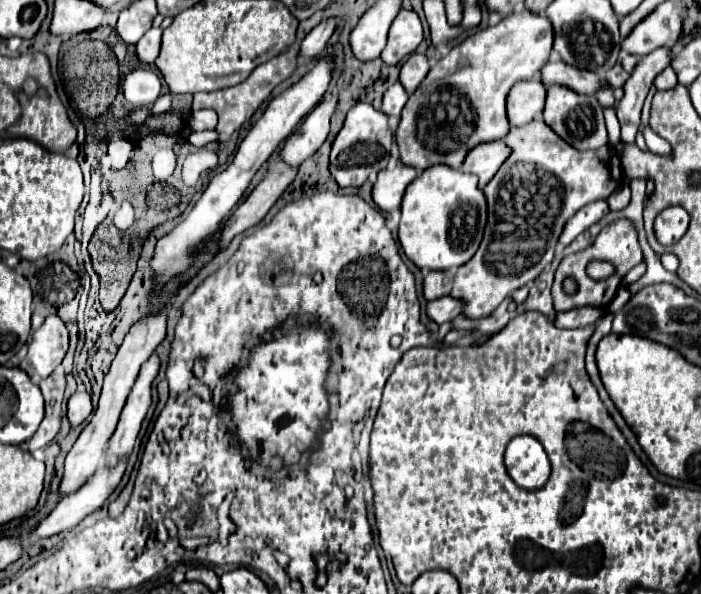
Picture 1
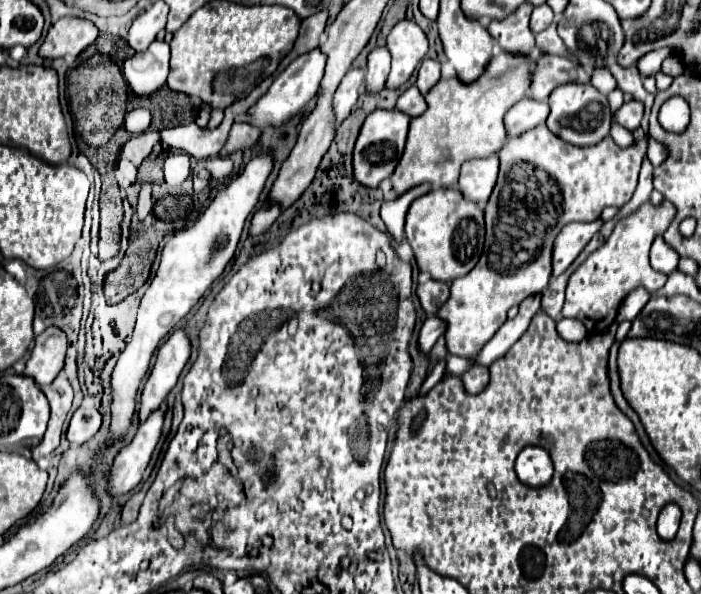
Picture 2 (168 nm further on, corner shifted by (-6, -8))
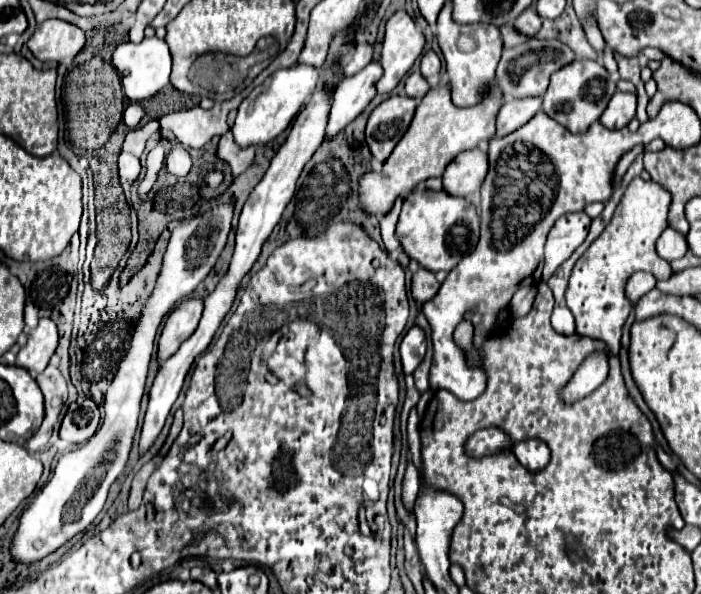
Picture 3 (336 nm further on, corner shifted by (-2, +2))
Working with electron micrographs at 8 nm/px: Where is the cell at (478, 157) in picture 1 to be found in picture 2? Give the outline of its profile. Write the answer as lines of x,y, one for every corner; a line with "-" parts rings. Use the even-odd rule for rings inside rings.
490,155
484,159
470,159
462,167
458,189
468,199
484,205
488,201
494,185
496,185
498,167
500,167
498,155

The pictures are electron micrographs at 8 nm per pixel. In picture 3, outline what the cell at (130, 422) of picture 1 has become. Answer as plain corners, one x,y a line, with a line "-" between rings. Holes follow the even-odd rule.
202,297
184,299
182,303
176,305
176,309
172,309
162,329
162,337
158,345
160,361
166,361
170,355
174,355
176,349
196,331
198,321
202,317
202,309
204,309

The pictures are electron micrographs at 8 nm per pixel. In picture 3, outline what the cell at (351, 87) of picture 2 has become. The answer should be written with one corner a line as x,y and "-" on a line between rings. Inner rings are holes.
360,41
346,65
346,77
350,75
356,75
360,69
364,69
370,61
372,61
372,55
374,55
374,47
368,43
368,41

